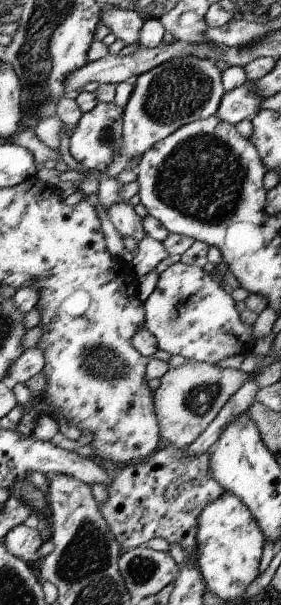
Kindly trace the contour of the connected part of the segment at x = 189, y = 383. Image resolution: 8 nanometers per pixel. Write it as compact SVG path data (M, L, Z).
M190 361L182 367L171 367L161 377L160 387L153 393L153 404L162 441L177 448L186 448L196 441L226 402L245 384L248 376L241 370L220 369L208 362Z

